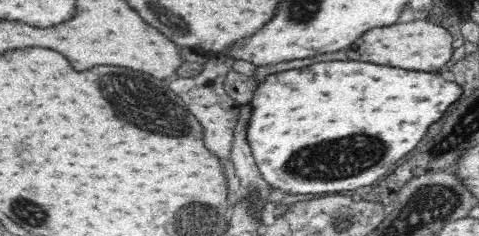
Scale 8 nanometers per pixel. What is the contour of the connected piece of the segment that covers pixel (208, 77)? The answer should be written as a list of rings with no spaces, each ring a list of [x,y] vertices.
[[[215,57],[209,59],[195,77],[173,77],[169,80],[169,88],[186,103],[190,113],[202,123],[204,143],[220,161],[226,161],[230,157],[235,127],[238,125],[241,114],[241,106],[224,90],[224,79],[230,68],[227,60]]]

